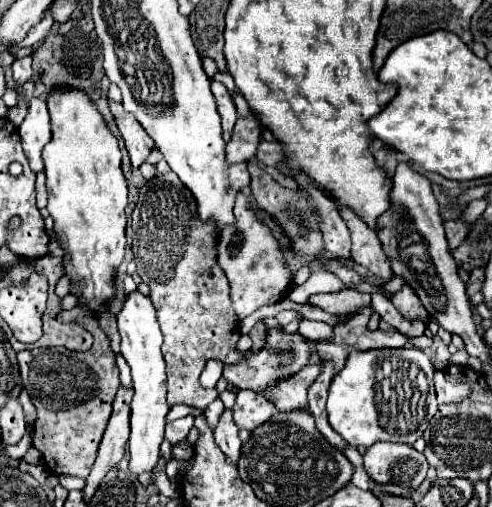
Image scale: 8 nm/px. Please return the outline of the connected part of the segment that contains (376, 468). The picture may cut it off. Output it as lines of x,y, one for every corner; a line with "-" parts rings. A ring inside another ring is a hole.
375,443
365,451
363,465
375,483
393,483
399,487
419,487
429,469
423,453
399,443

